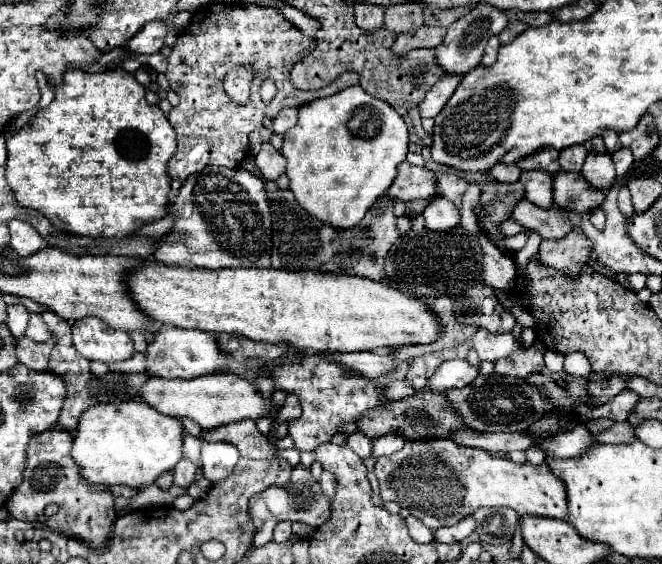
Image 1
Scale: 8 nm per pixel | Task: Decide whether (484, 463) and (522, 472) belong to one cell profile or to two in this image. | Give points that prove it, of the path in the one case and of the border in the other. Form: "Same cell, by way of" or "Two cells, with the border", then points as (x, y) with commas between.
Same cell, by way of (503, 465)

